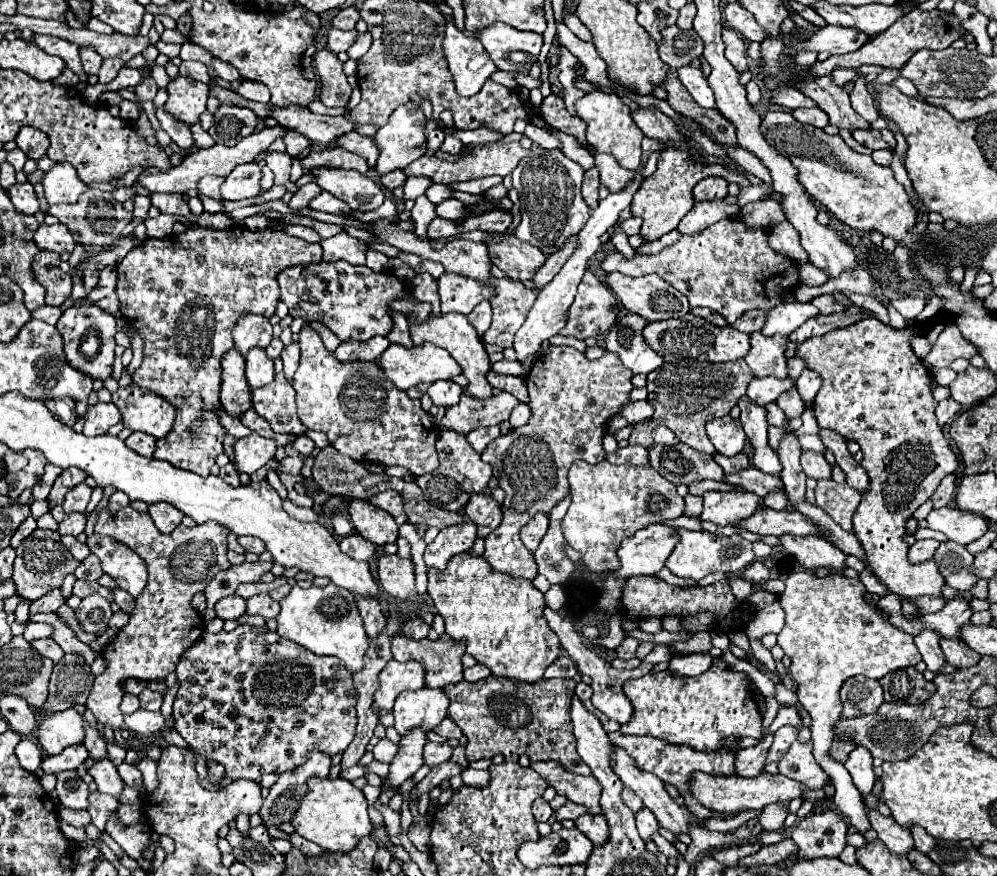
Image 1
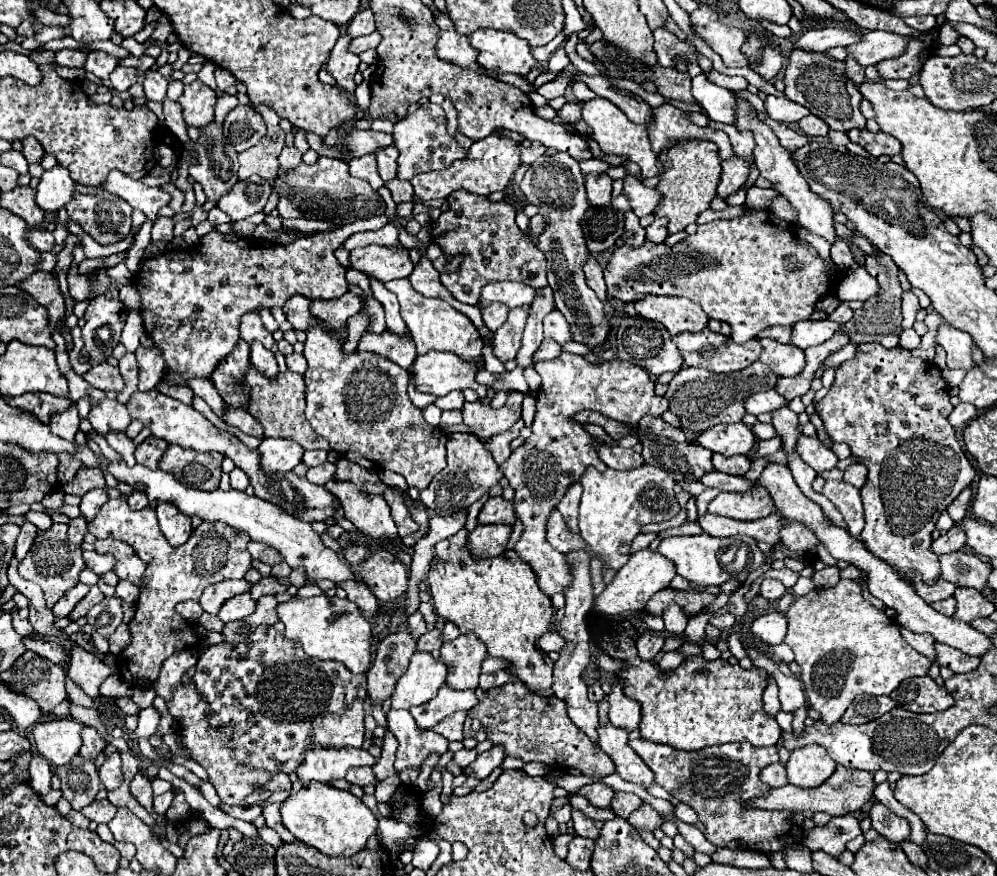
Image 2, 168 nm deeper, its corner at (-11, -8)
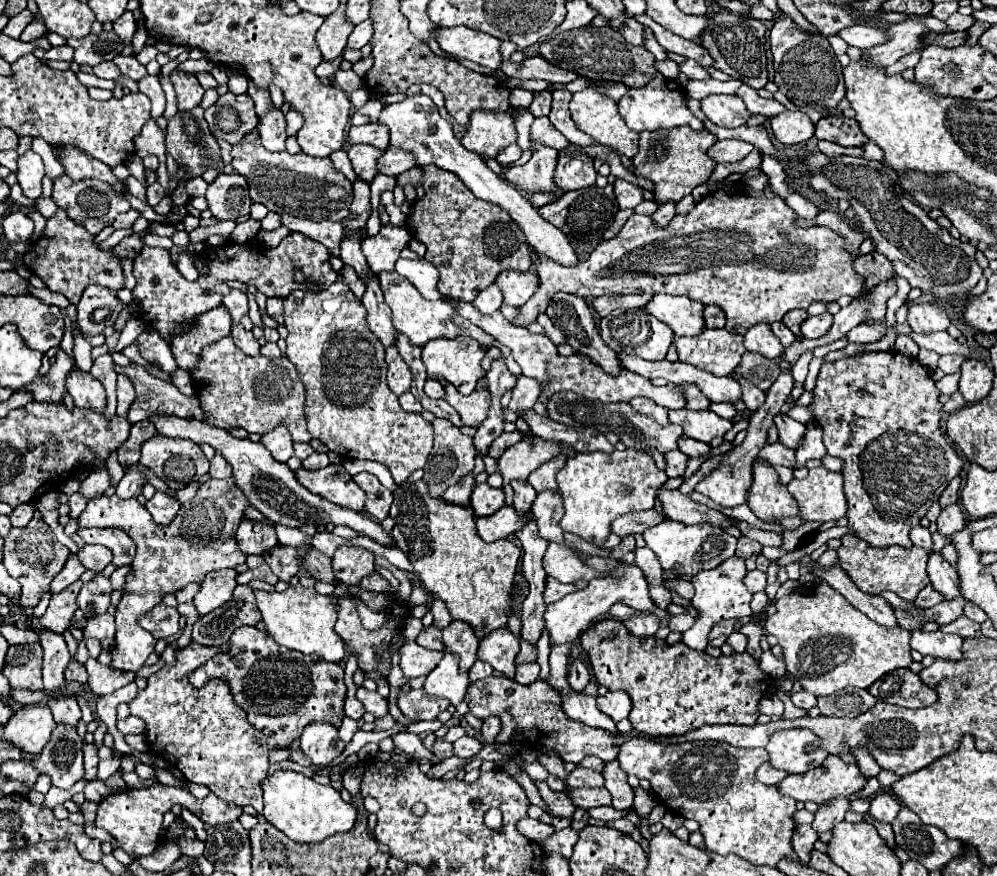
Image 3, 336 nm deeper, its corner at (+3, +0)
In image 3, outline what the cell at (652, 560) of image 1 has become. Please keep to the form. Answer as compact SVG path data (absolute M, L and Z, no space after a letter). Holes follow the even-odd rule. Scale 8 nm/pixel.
M620 560L618 566L610 572L606 572L604 578L594 578L588 582L588 586L584 590L576 590L558 602L552 602L546 606L544 618L546 618L546 628L550 632L550 644L564 644L564 642L578 640L580 632L584 632L590 622L604 616L616 602L628 604L628 606L638 608L638 610L652 612L659 619L667 618L670 620L673 617L666 610L655 606L654 602L650 600L644 570L638 564L626 564Z

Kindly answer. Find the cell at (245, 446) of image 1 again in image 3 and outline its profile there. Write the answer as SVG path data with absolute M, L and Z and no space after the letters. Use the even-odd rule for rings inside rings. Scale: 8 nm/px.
M278 426L272 432L264 434L260 438L260 444L266 446L270 450L270 454L278 462L286 462L292 456L292 438L290 438L290 432L286 428L282 428L282 426Z

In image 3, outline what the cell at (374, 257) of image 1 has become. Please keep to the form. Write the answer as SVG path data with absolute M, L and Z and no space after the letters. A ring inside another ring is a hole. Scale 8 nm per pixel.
M380 272L378 274L378 280L380 280L380 286L382 286L382 292L384 292L384 300L386 304L390 306L392 310L392 324L394 328L408 336L410 344L412 346L424 346L428 340L434 340L434 338L456 338L460 334L474 334L476 326L462 318L452 306L448 306L446 302L432 302L432 300L426 300L406 278L402 278L400 274L396 272Z

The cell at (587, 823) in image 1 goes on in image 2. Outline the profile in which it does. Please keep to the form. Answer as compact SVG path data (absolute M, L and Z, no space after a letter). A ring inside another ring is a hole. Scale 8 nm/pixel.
M572 810L572 824L574 824L574 830L578 836L584 836L584 838L598 838L600 834L600 828L602 828L602 822L596 822L596 820L590 820L586 818L580 810Z

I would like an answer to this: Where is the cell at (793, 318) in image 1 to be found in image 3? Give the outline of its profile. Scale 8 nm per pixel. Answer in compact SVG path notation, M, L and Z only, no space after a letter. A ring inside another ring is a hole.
M824 312L824 314L818 314L818 316L808 316L802 326L800 326L800 332L804 338L820 338L824 336L832 326L832 314Z

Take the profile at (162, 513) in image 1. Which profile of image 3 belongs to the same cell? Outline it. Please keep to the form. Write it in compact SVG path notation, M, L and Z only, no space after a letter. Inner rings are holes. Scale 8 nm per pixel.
M156 492L148 502L146 502L146 508L148 508L148 512L152 514L152 520L156 522L156 524L170 524L172 520L174 520L174 516L178 514L178 510L180 510L180 504L178 504L178 500L176 498L170 498L170 496L166 496L166 494L162 494L162 492Z

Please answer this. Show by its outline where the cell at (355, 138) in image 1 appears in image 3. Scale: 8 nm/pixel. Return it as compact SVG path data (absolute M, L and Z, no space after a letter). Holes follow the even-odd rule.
M388 146L376 164L378 172L388 174L388 176L398 176L398 174L410 170L412 166L416 166L414 158L410 158L408 152L402 152L400 148L394 148L394 146Z

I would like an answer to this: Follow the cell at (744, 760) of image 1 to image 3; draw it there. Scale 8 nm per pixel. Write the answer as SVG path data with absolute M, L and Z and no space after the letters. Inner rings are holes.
M764 762L764 764L756 770L756 778L758 778L762 784L778 784L780 780L786 778L786 772L776 770L770 762Z

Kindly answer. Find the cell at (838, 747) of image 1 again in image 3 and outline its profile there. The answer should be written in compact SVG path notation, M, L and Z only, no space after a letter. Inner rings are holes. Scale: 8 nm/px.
M828 756L820 768L814 768L814 770L804 772L804 774L788 774L778 784L778 792L782 796L792 796L798 802L812 800L818 806L824 806L838 796L844 796L844 798L854 796L856 792L860 792L864 788L864 784L866 784L866 778L860 774L860 768L856 764L846 764L838 756Z

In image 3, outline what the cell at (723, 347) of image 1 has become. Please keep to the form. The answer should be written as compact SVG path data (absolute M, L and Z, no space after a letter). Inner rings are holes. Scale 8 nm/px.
M704 328L698 336L676 336L674 346L682 362L688 362L714 376L728 376L746 352L742 336L726 330Z

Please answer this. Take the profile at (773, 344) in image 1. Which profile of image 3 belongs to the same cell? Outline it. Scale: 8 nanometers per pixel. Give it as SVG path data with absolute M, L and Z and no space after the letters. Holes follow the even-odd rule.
M756 324L754 328L750 328L744 334L744 346L746 346L746 350L758 352L758 354L766 356L768 360L774 360L784 352L784 346L780 344L780 340L772 334L770 326L766 326L766 324Z

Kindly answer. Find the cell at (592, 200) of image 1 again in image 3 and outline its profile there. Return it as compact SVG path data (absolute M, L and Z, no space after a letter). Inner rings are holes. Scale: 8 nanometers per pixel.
M560 154L554 180L558 180L560 190L582 190L596 184L596 170L592 158L586 154Z

